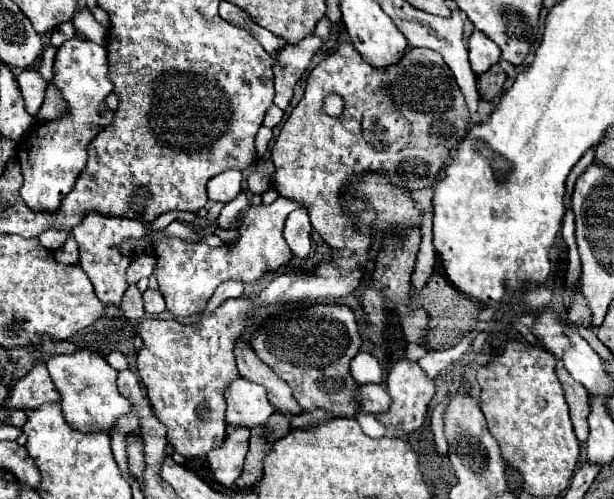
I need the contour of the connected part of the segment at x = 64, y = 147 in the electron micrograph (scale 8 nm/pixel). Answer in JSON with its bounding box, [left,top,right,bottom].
[18,36,112,212]

